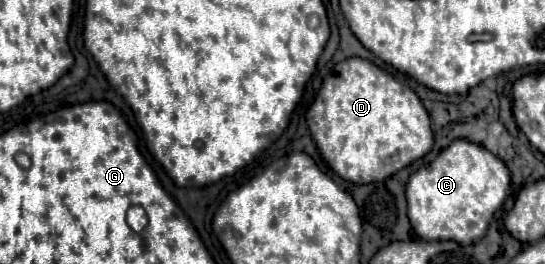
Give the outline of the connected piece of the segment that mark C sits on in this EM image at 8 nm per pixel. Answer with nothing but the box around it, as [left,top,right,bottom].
[407,139,511,245]

